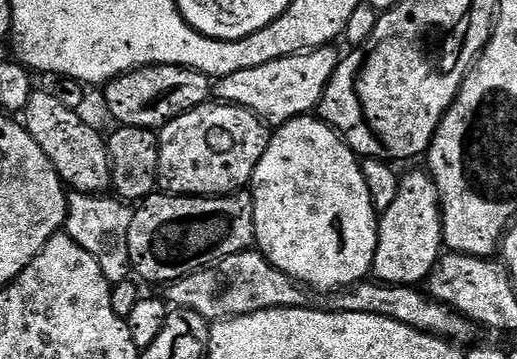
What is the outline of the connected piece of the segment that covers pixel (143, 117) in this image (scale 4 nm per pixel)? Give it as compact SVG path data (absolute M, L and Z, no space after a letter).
M146 65L132 73L122 73L105 86L107 109L120 126L155 129L179 117L189 109L208 104L213 97L212 78L196 69L186 69L180 65Z

